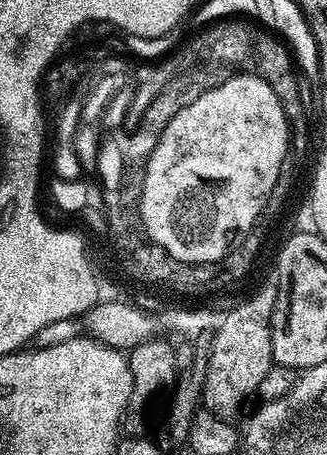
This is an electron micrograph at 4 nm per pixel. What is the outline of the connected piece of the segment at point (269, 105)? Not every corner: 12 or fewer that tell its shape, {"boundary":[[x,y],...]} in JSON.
{"boundary":[[233,74],[149,156],[140,227],[214,264],[258,227],[289,152],[263,78]]}

